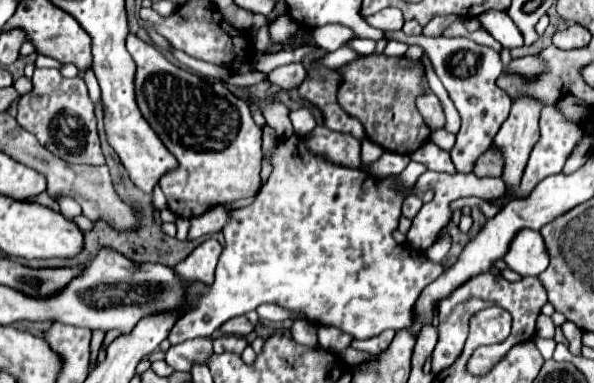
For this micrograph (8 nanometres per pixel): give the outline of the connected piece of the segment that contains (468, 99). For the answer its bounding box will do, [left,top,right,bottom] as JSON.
[418,38,512,174]

